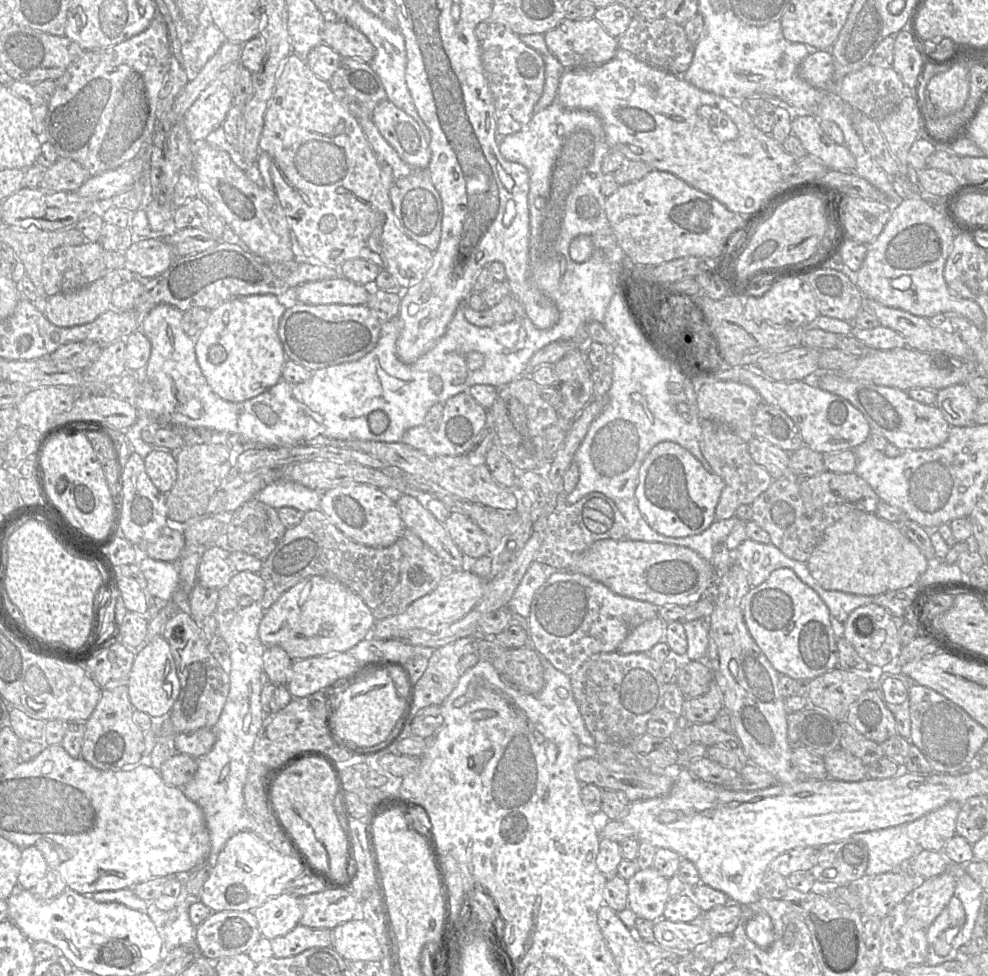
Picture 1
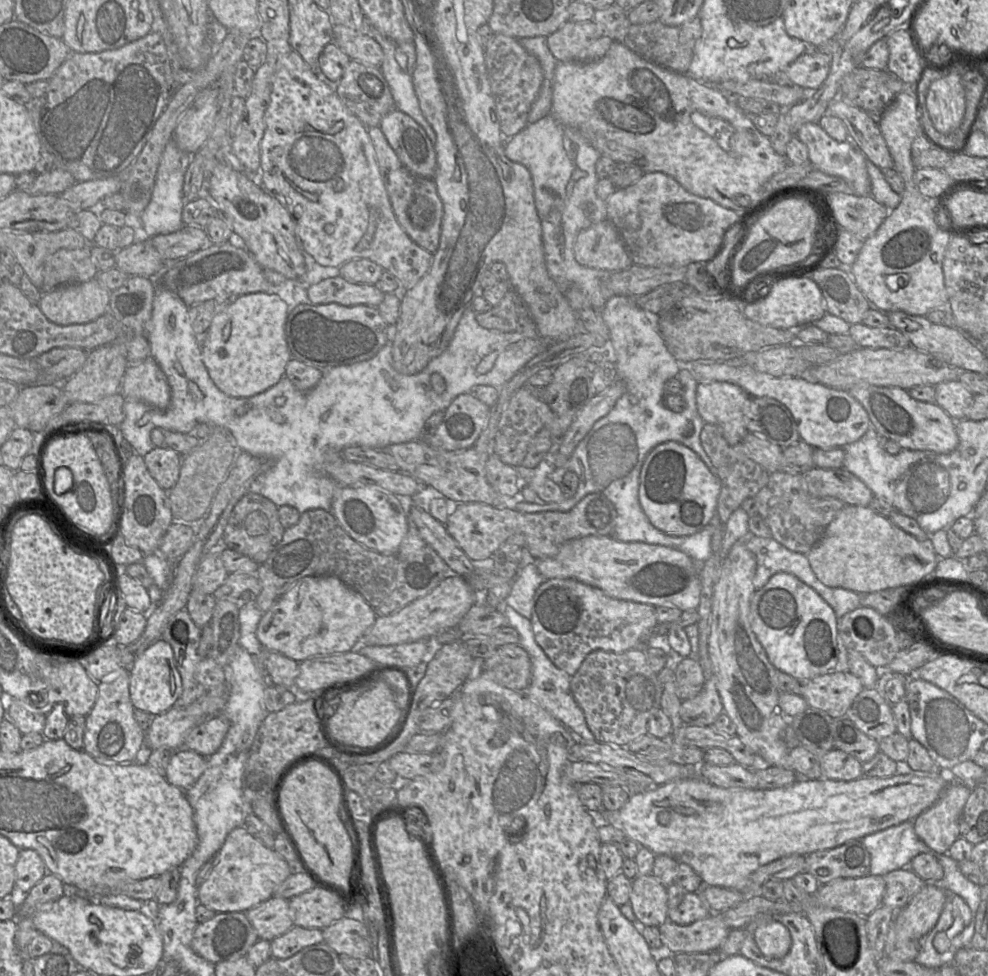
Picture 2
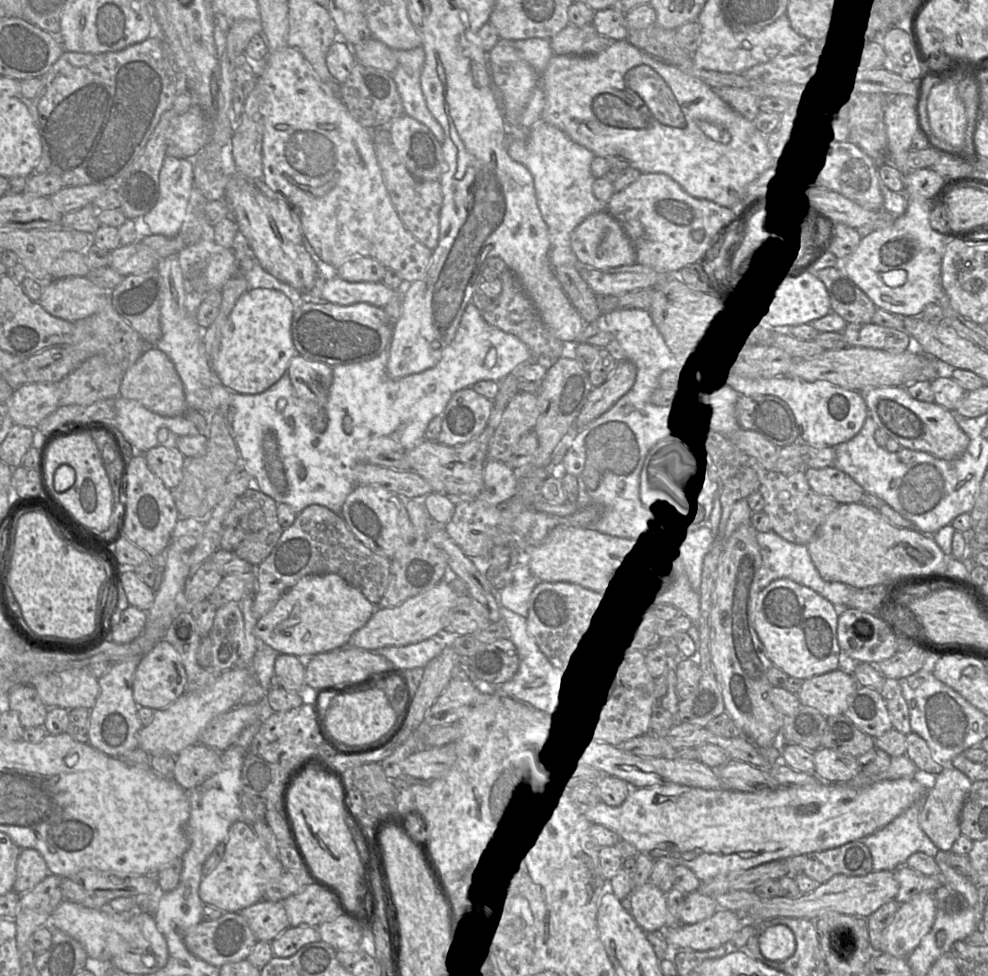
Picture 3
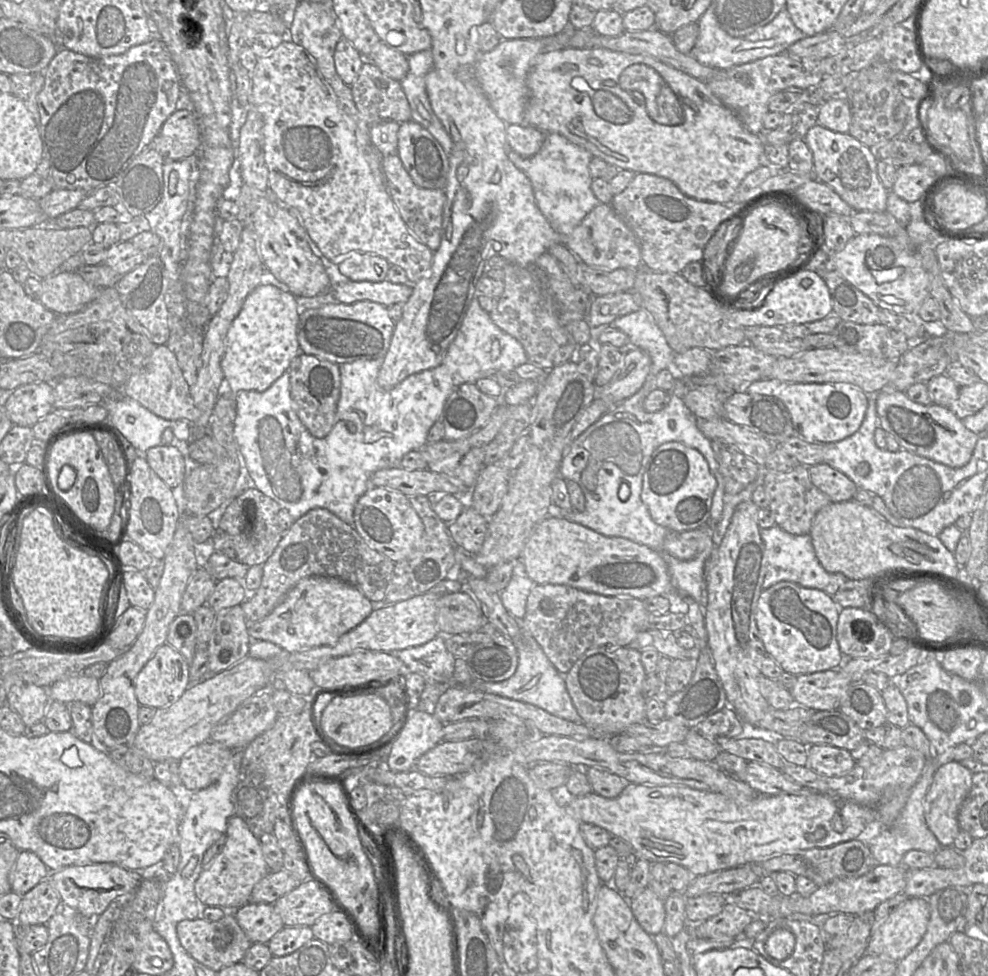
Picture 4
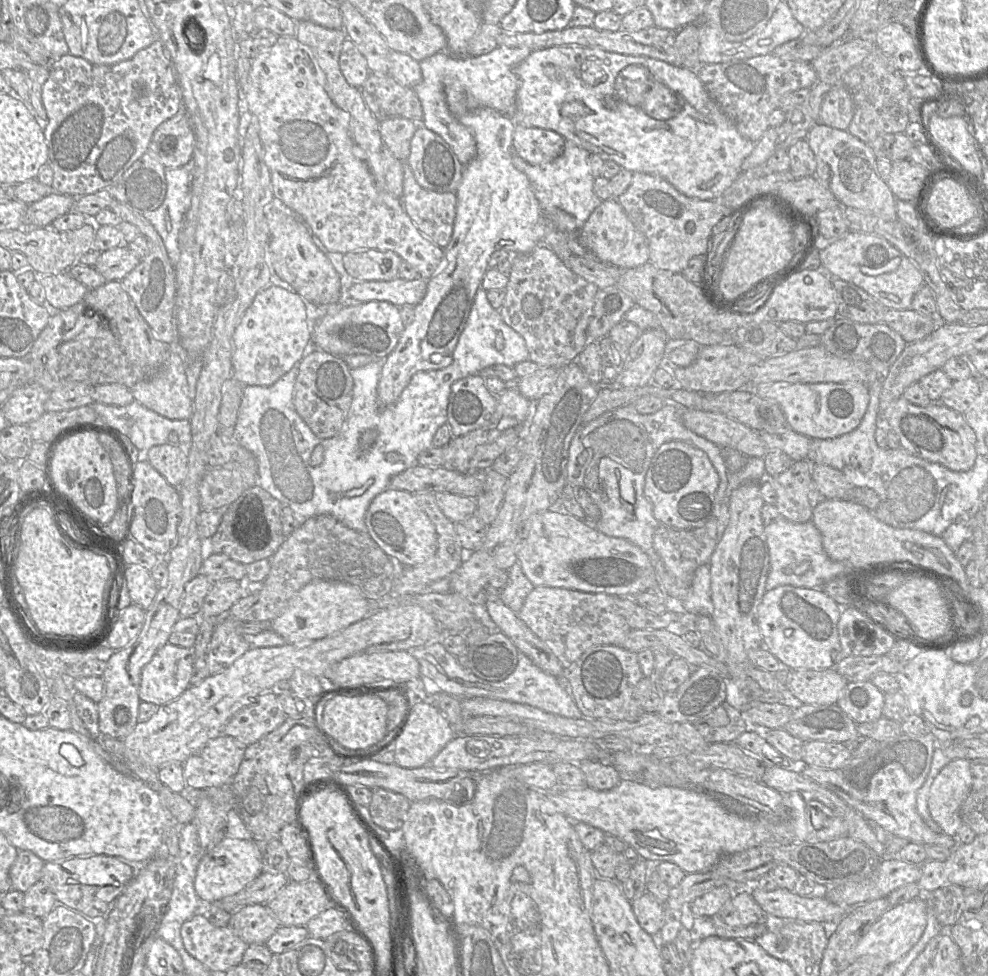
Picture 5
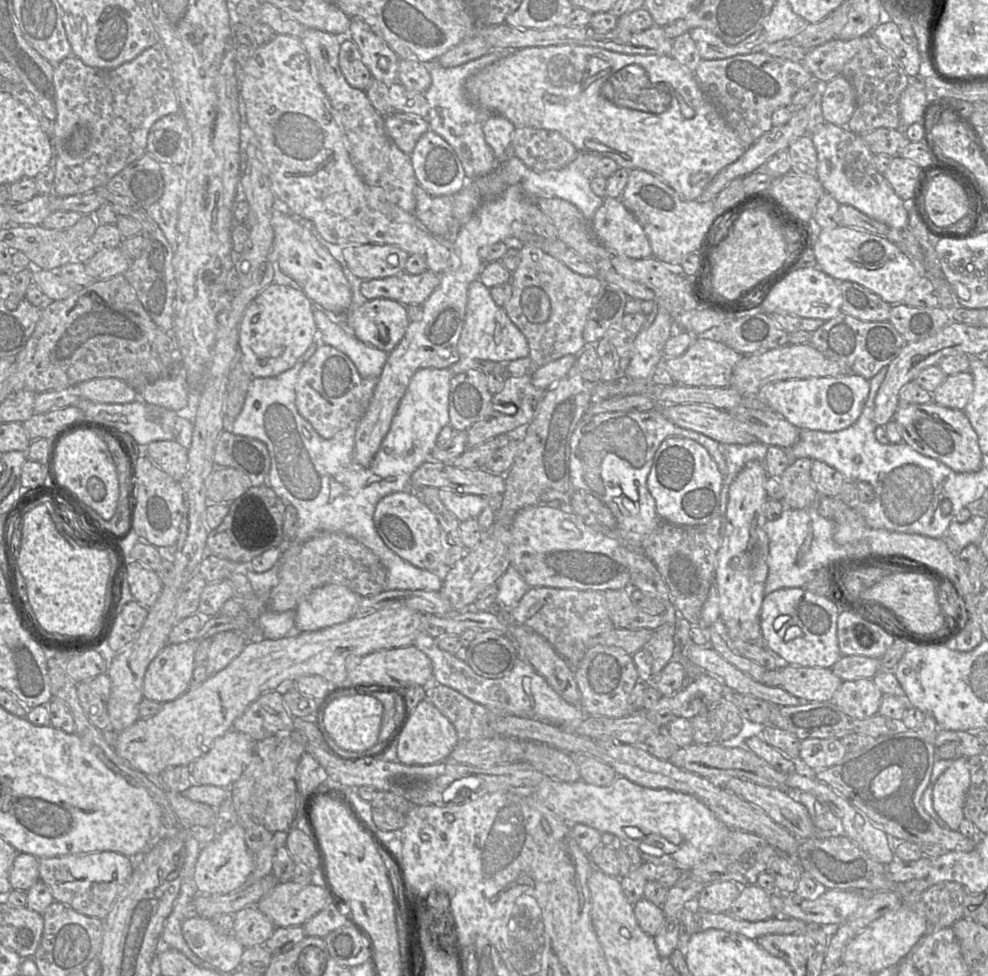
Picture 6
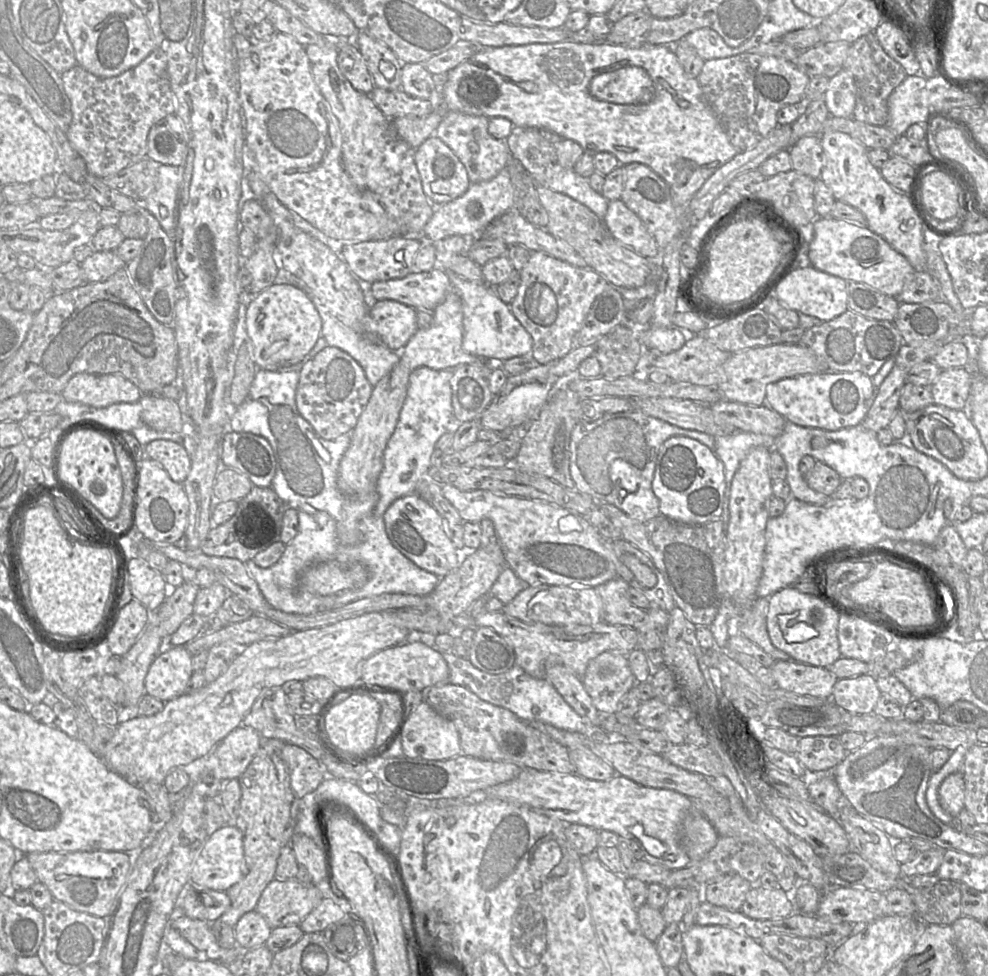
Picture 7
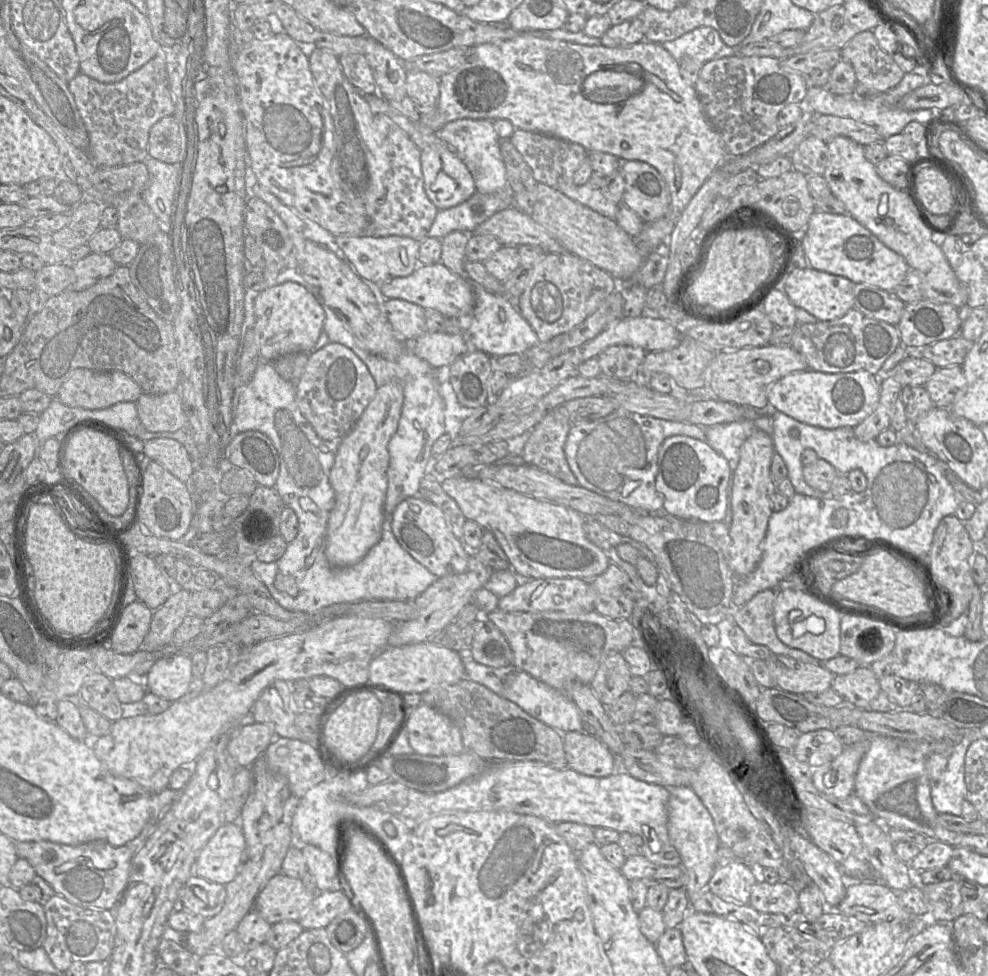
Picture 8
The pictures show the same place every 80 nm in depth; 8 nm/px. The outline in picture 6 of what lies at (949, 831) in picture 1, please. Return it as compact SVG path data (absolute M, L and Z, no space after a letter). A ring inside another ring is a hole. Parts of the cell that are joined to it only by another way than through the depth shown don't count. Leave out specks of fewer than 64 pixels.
M957 756L938 778L932 793L933 808L951 830L958 831L970 786L968 758Z

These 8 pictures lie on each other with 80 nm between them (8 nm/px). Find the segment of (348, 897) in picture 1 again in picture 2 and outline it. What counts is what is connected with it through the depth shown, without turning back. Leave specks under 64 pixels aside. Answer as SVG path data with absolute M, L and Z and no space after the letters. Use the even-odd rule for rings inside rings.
M314 886L289 899L294 926L324 929L348 914L349 910L334 893Z

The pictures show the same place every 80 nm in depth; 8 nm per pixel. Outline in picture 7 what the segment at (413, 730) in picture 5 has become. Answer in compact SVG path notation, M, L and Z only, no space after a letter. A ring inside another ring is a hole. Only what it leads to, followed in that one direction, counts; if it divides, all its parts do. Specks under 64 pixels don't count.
M422 701L408 716L401 742L404 756L431 761L452 759L461 754L455 724Z

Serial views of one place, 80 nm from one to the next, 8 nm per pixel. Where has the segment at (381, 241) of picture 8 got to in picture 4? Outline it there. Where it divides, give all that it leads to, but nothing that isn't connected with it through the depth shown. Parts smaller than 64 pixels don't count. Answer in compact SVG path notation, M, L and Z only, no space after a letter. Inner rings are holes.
M351 252L344 257L339 266L341 274L351 281L381 282L387 280L387 273L391 264L376 254Z

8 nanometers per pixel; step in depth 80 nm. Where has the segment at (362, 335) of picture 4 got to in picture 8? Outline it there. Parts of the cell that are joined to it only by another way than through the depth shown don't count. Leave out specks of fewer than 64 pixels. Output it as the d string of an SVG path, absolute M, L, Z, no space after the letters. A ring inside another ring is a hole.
M388 299L383 308L399 341L415 340L427 332L425 309L419 305L402 299Z

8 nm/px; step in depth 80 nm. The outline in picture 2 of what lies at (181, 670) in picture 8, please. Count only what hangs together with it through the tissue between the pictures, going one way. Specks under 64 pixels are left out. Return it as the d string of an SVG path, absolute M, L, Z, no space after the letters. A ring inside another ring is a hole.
M159 639L141 653L129 667L129 693L134 708L154 716L172 708L182 694L182 680L169 643Z

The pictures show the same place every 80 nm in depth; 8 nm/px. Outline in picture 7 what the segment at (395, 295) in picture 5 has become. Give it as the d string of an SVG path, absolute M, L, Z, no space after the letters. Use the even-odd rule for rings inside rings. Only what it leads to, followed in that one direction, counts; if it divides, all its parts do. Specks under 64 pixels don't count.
M435 266L425 272L411 272L403 278L372 283L373 297L394 300L415 309L434 310L451 290L451 282L444 269Z

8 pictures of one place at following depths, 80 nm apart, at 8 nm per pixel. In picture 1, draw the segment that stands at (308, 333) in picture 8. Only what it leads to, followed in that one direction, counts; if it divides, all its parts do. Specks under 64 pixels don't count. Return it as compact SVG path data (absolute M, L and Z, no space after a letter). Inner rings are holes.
M247 295L232 299L210 312L207 325L195 339L195 353L203 375L219 397L234 403L245 402L282 380L287 357L278 328L285 310L275 295Z

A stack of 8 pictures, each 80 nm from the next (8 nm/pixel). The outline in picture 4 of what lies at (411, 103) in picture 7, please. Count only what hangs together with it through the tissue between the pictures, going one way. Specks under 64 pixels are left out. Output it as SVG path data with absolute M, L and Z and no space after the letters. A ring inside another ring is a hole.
M364 60L351 91L359 117L368 125L411 121L411 108L400 81L389 77L370 61Z

